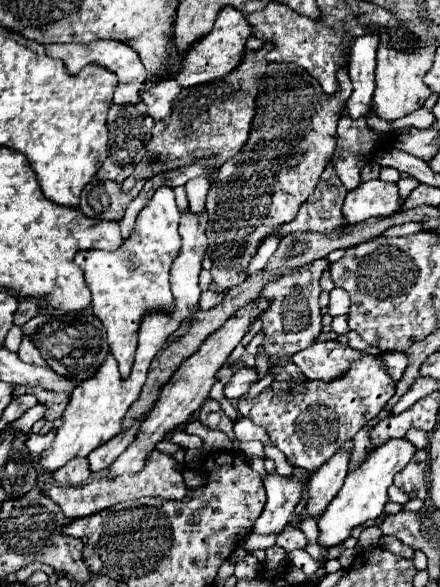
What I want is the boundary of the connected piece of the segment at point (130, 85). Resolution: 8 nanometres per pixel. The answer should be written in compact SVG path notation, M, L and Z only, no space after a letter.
M96 40L96 42L90 42L90 44L46 44L44 48L46 48L48 56L60 58L66 64L66 70L70 70L70 74L78 74L88 64L98 64L98 66L114 72L116 78L118 78L118 86L116 86L113 96L114 104L124 106L124 104L141 102L140 88L146 82L148 72L142 66L142 62L138 60L138 54L130 46L126 46L122 42L116 42L116 40Z

